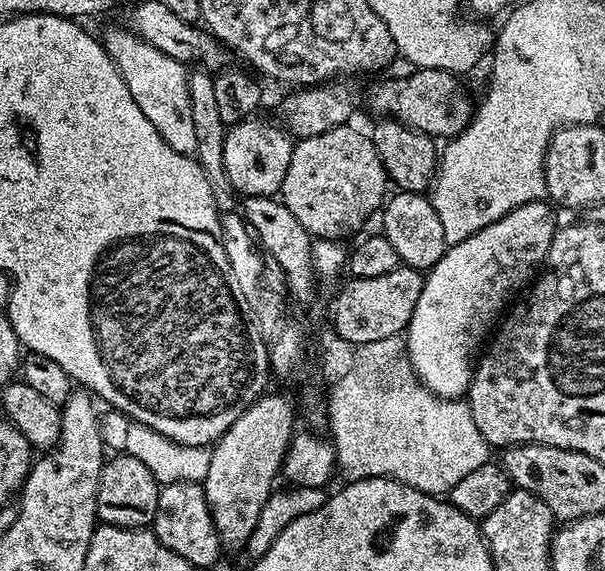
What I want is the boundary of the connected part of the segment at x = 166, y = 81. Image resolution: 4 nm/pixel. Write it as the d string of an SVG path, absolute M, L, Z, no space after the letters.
M128 27L109 28L103 35L105 53L115 62L123 82L127 82L127 90L131 90L131 98L135 98L135 106L147 114L147 122L155 126L157 133L171 146L171 150L182 152L185 156L193 156L197 150L194 123L192 121L191 98L188 92L188 75L186 65L179 63L175 58L167 58L163 50L155 50L143 38L139 38Z

